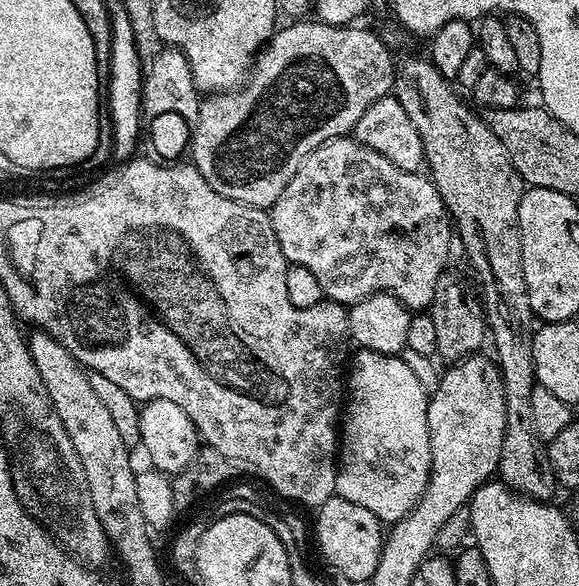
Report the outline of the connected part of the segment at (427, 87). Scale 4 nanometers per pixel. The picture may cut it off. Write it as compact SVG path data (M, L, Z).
M408 55L401 63L399 60L395 64L394 94L402 109L406 109L406 117L414 121L418 137L422 137L424 162L430 172L432 184L436 186L444 206L448 208L448 214L458 234L459 246L460 243L464 246L464 251L480 278L479 294L482 296L486 331L490 336L490 343L496 346L494 362L499 367L500 379L504 382L506 423L497 476L517 494L540 502L549 502L555 491L558 491L558 484L553 466L550 465L548 448L535 432L534 417L531 416L531 394L538 385L534 369L536 327L530 309L530 297L526 293L526 277L522 277L522 237L518 229L518 205L524 196L526 184L518 169L514 169L510 153L506 153L502 141L494 137L494 133L479 114L475 115L456 96L455 90L457 91L457 88L432 64L431 58L415 59Z

